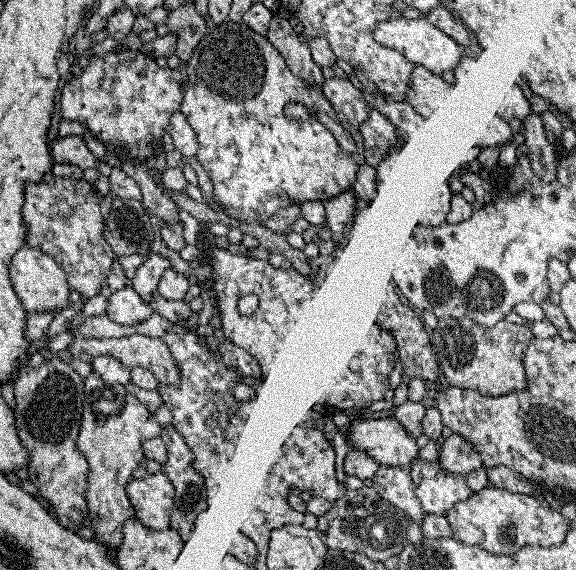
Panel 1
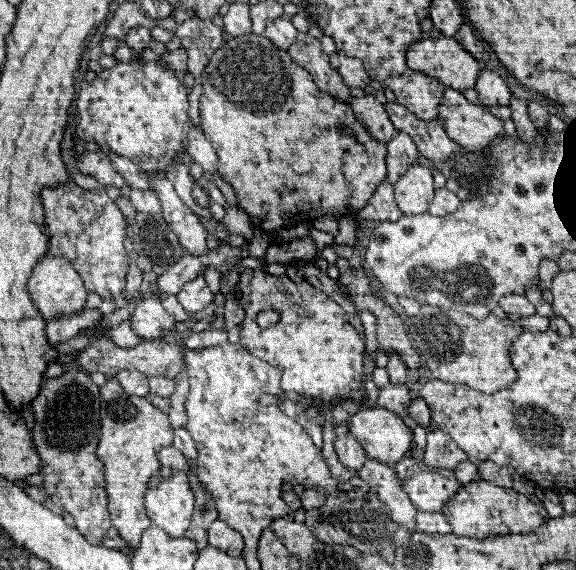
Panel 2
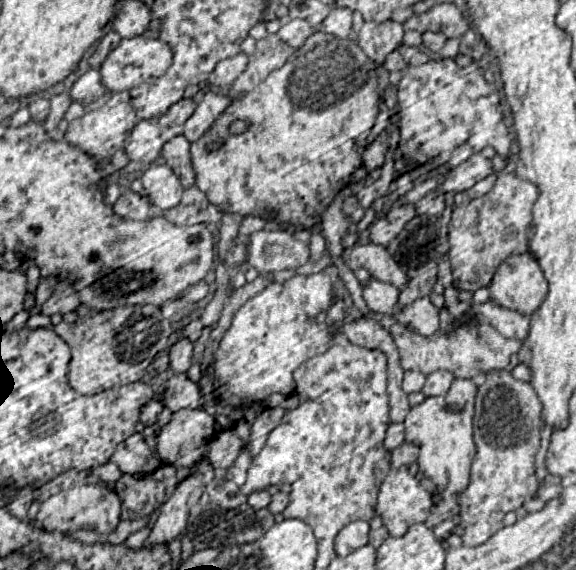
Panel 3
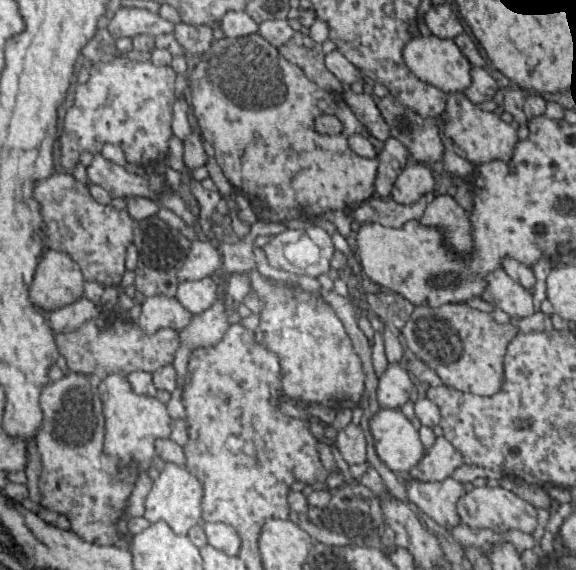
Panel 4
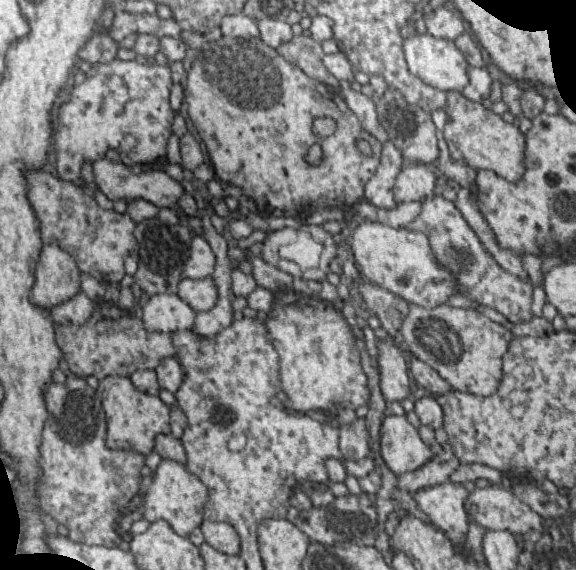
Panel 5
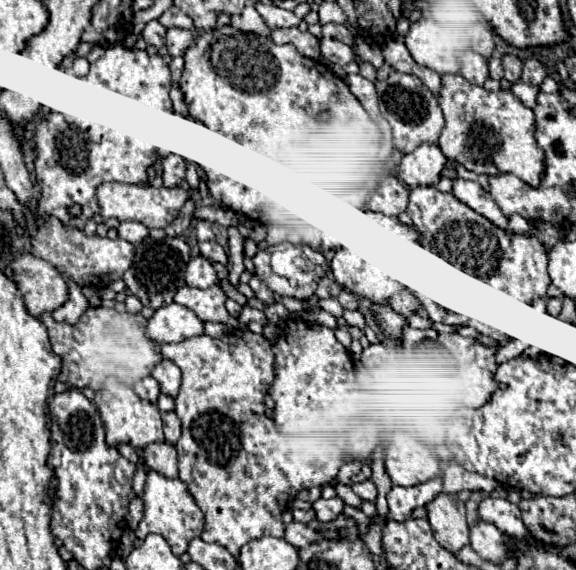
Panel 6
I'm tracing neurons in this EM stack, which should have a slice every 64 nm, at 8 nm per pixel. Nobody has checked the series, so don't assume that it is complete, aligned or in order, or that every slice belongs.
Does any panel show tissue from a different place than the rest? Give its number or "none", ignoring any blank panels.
none

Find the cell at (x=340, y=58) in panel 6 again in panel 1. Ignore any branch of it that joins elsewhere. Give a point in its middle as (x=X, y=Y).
(x=320, y=49)

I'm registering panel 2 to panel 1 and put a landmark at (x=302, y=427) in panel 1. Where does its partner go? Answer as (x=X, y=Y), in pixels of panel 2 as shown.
(x=284, y=415)

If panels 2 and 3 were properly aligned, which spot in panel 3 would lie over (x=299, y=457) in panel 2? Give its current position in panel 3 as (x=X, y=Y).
(x=276, y=457)

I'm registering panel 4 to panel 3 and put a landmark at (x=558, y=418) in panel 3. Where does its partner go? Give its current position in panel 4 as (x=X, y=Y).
(x=17, y=418)

